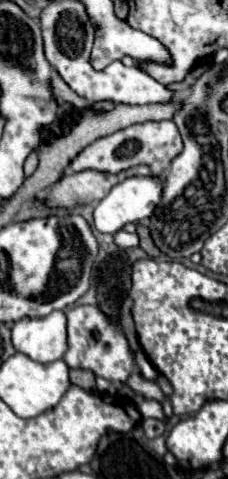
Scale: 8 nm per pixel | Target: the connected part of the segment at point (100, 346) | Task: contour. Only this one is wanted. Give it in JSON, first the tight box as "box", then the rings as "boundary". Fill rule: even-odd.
{"box":[64,305,134,385],"boundary":[[[76,305],[66,311],[68,317],[68,351],[64,361],[70,369],[90,369],[96,377],[104,377],[114,385],[122,385],[134,371],[134,353],[122,329],[104,315],[98,305]]]}

